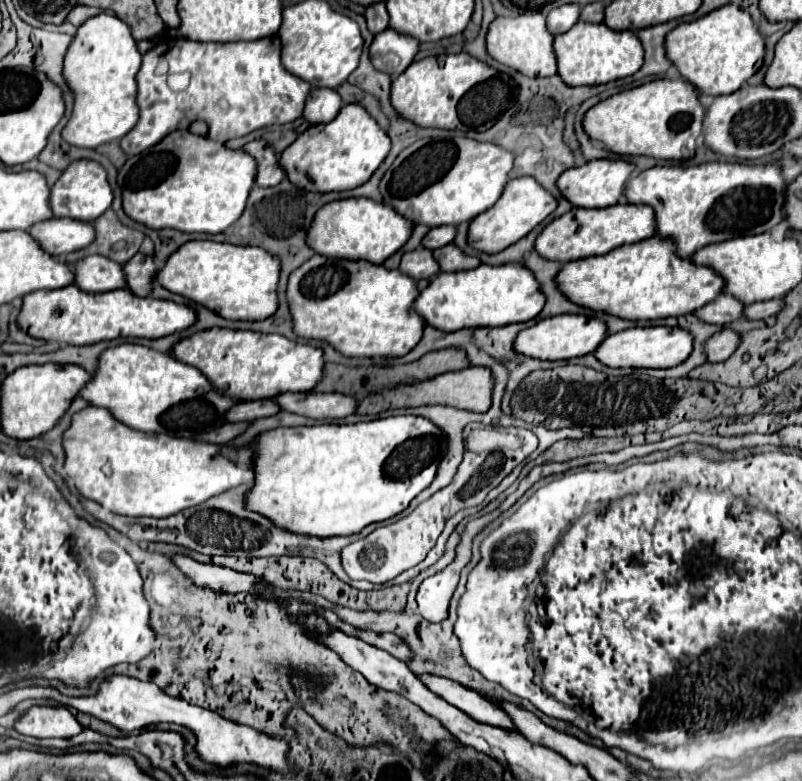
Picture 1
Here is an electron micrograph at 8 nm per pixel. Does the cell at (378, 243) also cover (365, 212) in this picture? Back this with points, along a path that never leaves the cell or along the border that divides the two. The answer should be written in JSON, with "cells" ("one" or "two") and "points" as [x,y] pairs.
{"cells":"one","points":[[379,242]]}

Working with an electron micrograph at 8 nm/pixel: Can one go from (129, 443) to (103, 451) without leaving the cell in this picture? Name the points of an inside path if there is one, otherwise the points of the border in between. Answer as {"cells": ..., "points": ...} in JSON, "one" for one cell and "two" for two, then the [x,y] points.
{"cells":"one","points":[[117,454]]}

